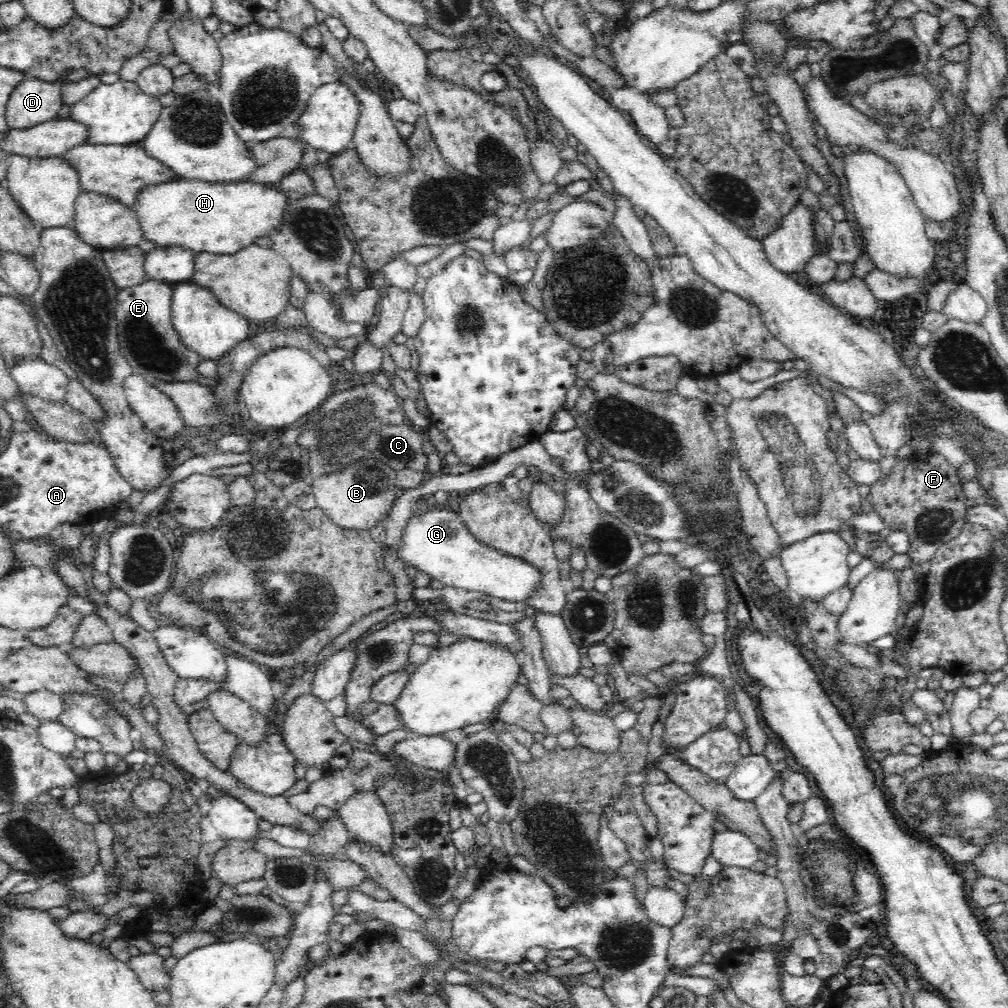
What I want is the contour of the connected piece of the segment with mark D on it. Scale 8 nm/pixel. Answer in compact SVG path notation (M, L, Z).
M25 79L15 86L5 112L9 129L24 130L56 119L62 108L61 86L58 82Z

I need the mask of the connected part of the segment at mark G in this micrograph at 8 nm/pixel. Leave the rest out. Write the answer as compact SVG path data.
M431 505L427 513L417 516L412 513L399 530L399 535L402 548L398 554L404 564L412 564L444 586L484 592L510 602L522 602L534 594L542 582L538 569L530 563L478 541L466 528L458 512L434 509Z

